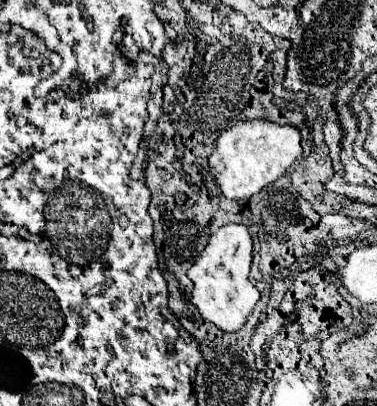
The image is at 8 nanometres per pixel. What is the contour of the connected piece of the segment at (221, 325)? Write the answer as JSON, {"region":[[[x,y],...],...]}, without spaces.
{"region":[[[224,225],[208,239],[206,249],[200,253],[187,273],[194,283],[192,305],[206,321],[214,323],[222,331],[238,331],[260,299],[258,289],[248,279],[250,263],[252,239],[248,229],[244,225]]]}

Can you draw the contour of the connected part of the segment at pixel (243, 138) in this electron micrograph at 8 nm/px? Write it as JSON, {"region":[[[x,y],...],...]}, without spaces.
{"region":[[[238,121],[232,129],[224,131],[216,139],[214,153],[210,155],[210,173],[226,199],[250,199],[252,195],[260,193],[268,183],[282,177],[298,157],[302,157],[302,147],[300,147],[300,133],[296,127],[274,125],[270,121]]]}

